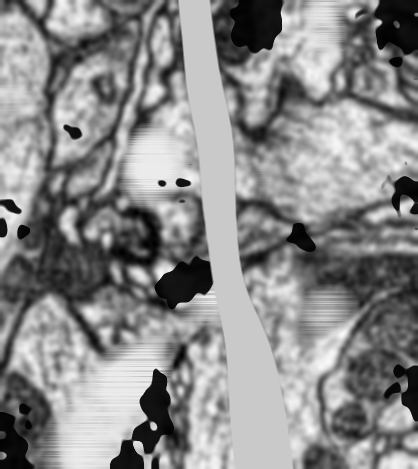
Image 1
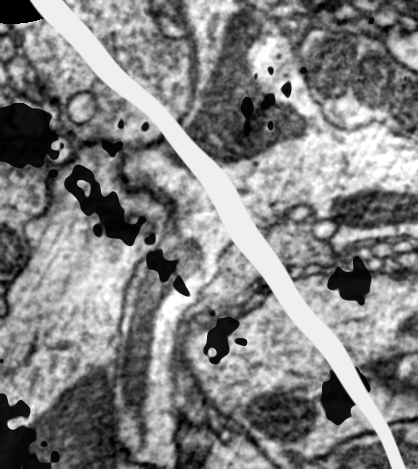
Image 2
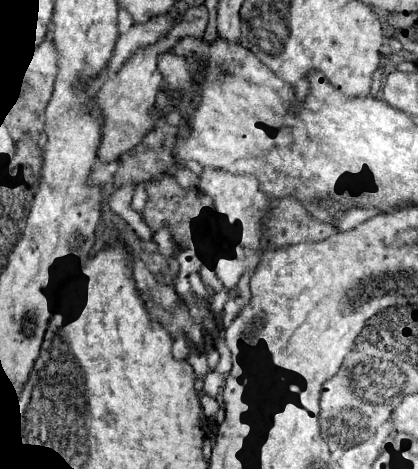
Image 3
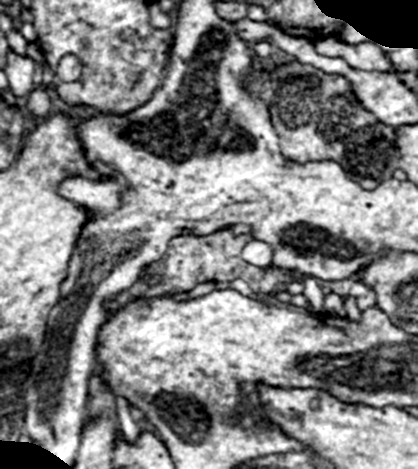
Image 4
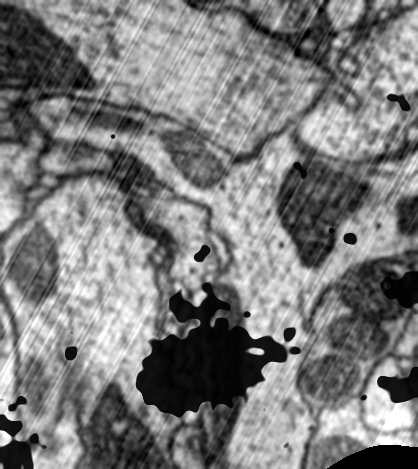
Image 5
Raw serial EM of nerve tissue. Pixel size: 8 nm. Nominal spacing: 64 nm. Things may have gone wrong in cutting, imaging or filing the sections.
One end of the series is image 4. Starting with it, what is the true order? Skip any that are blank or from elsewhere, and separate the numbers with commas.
4, 2, 5, 3, 1

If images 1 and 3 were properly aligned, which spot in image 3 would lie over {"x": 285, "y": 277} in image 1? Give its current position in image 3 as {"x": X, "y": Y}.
{"x": 299, "y": 276}

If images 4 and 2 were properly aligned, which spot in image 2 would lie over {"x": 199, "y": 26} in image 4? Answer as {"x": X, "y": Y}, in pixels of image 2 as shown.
{"x": 218, "y": 22}

